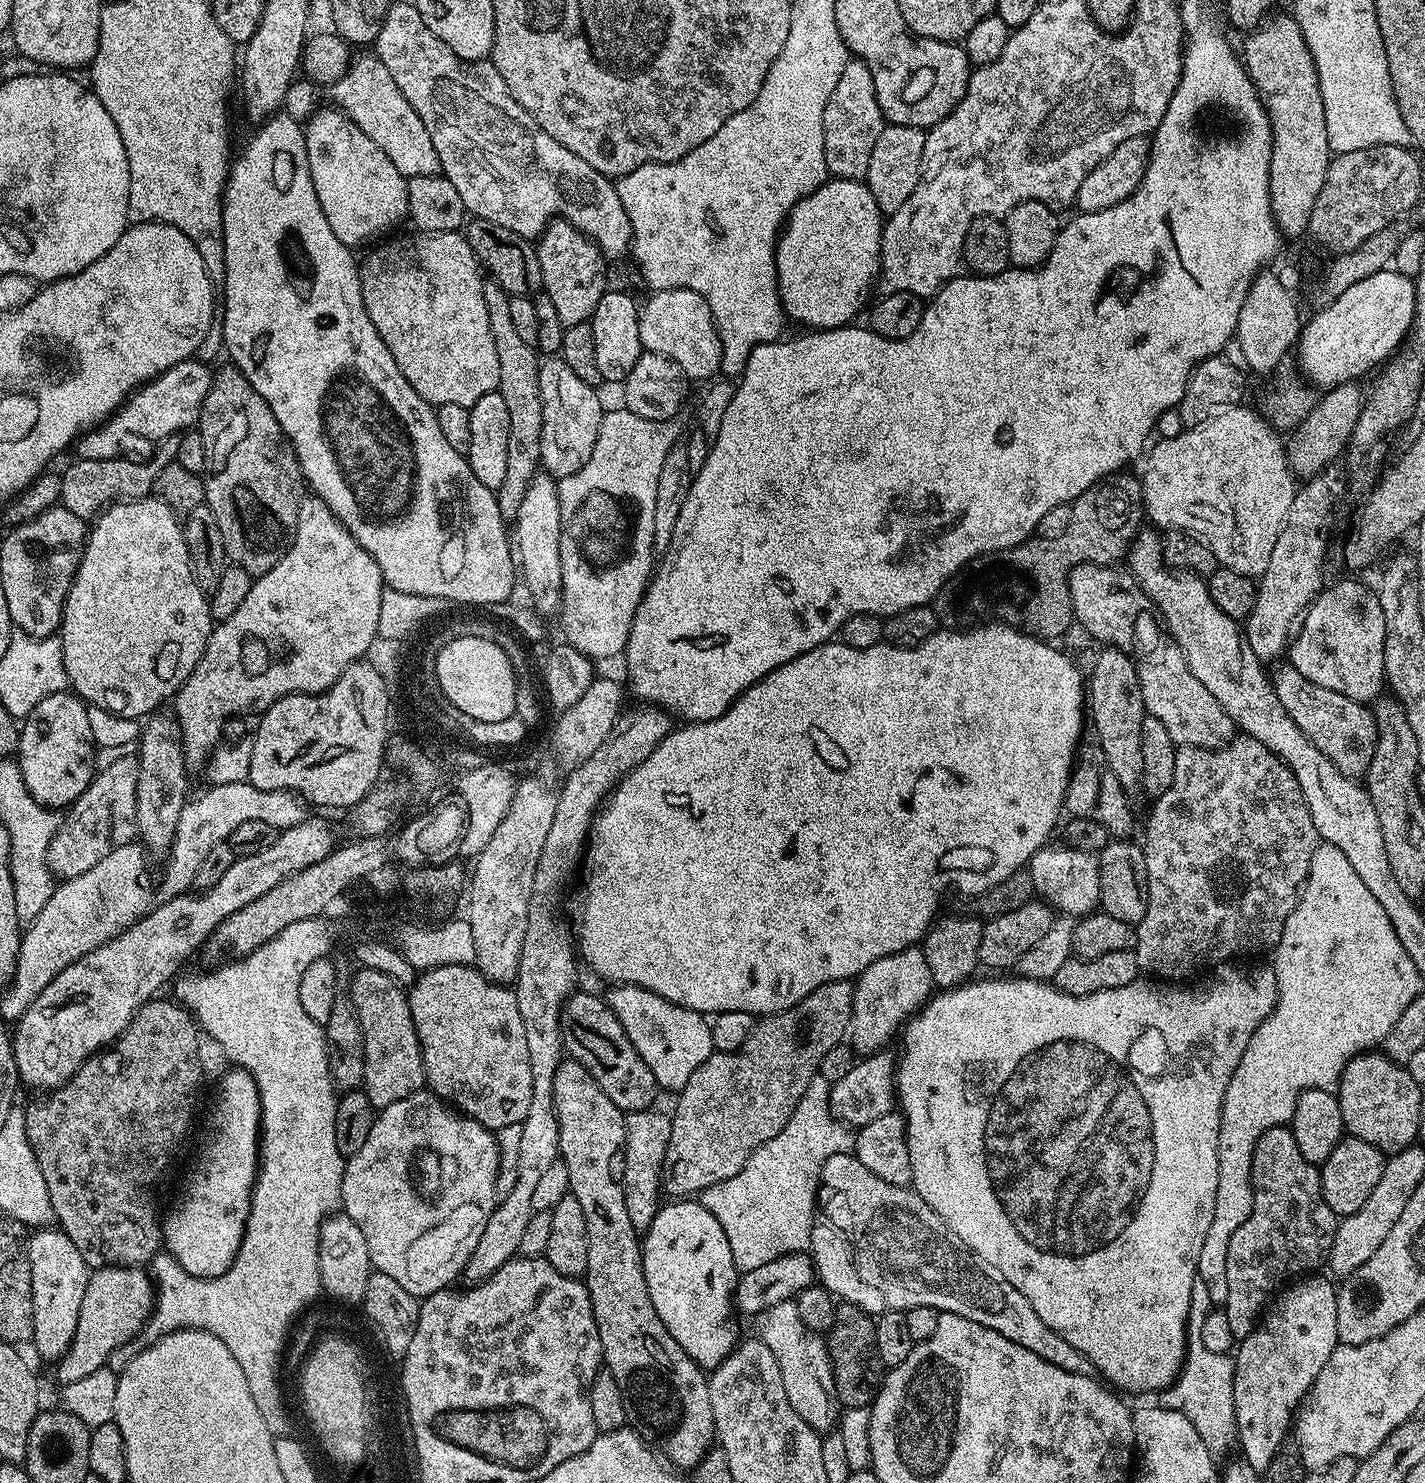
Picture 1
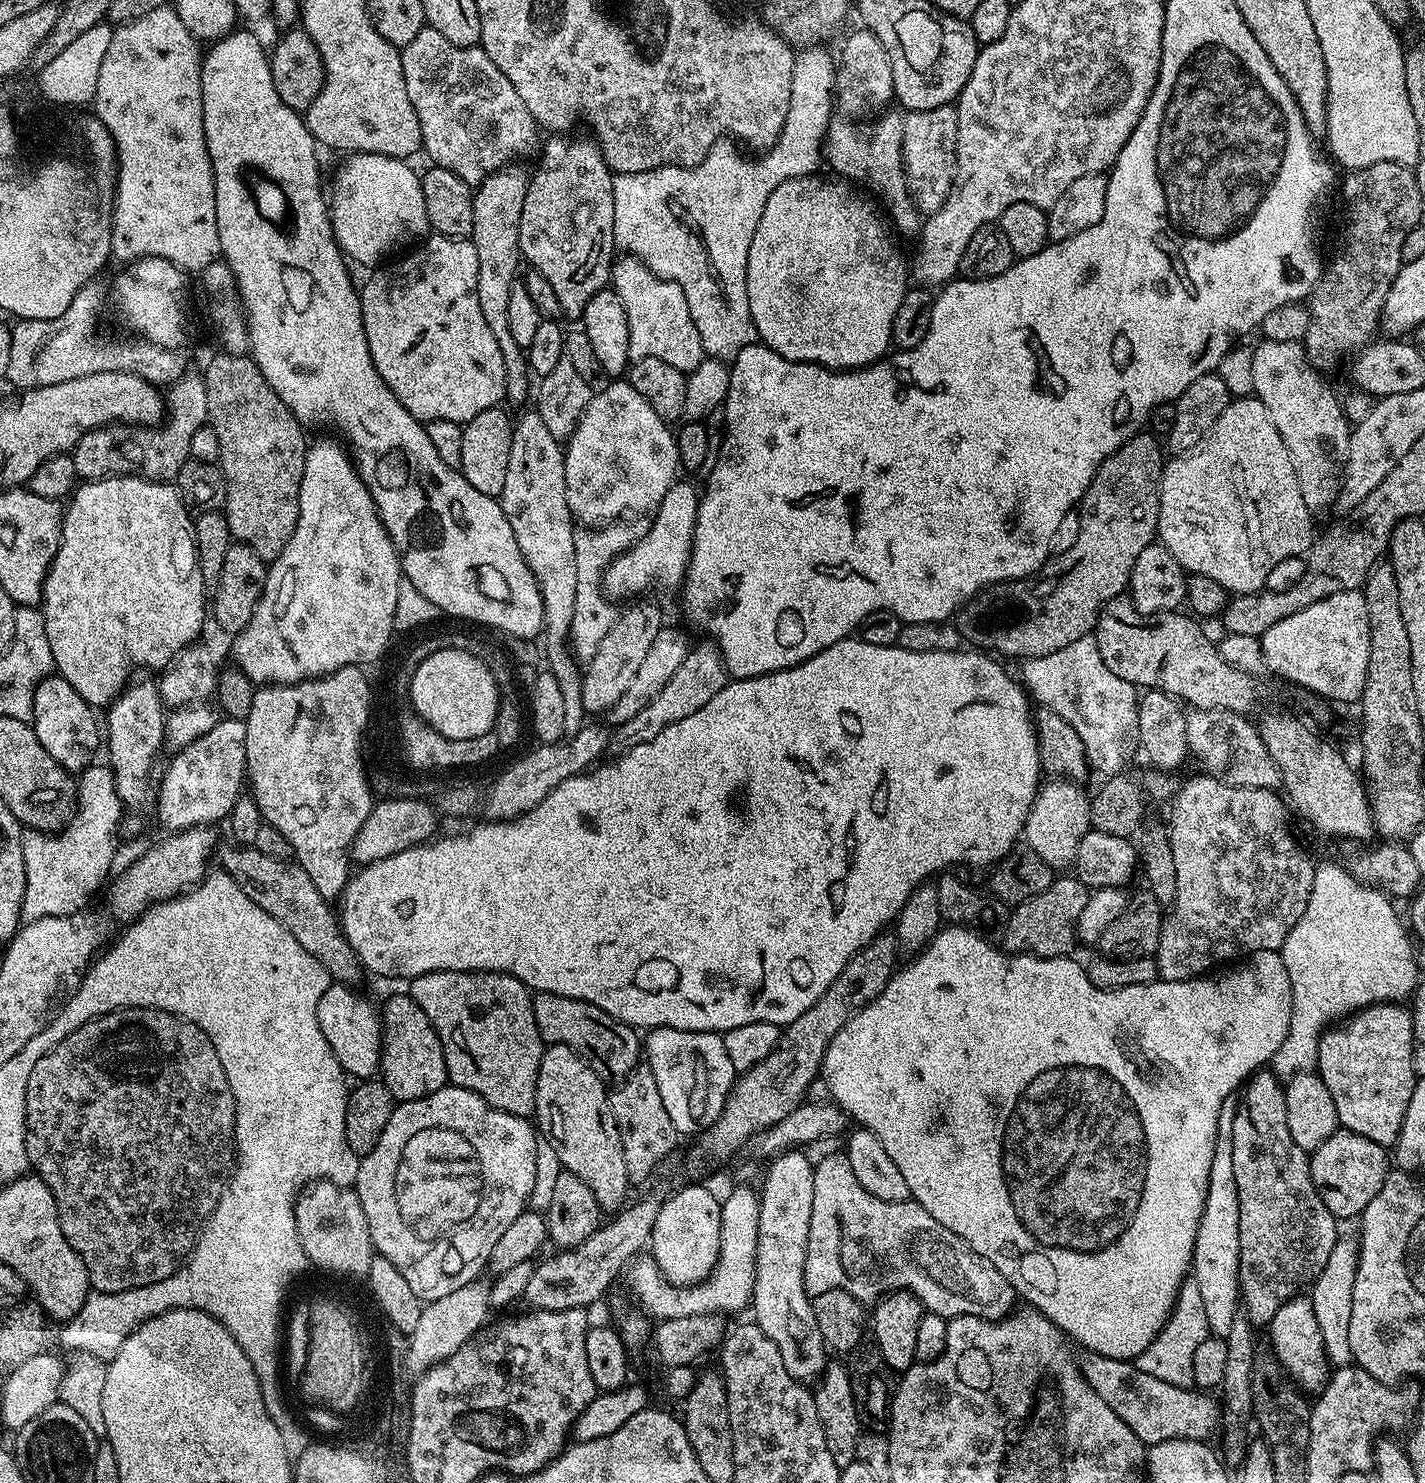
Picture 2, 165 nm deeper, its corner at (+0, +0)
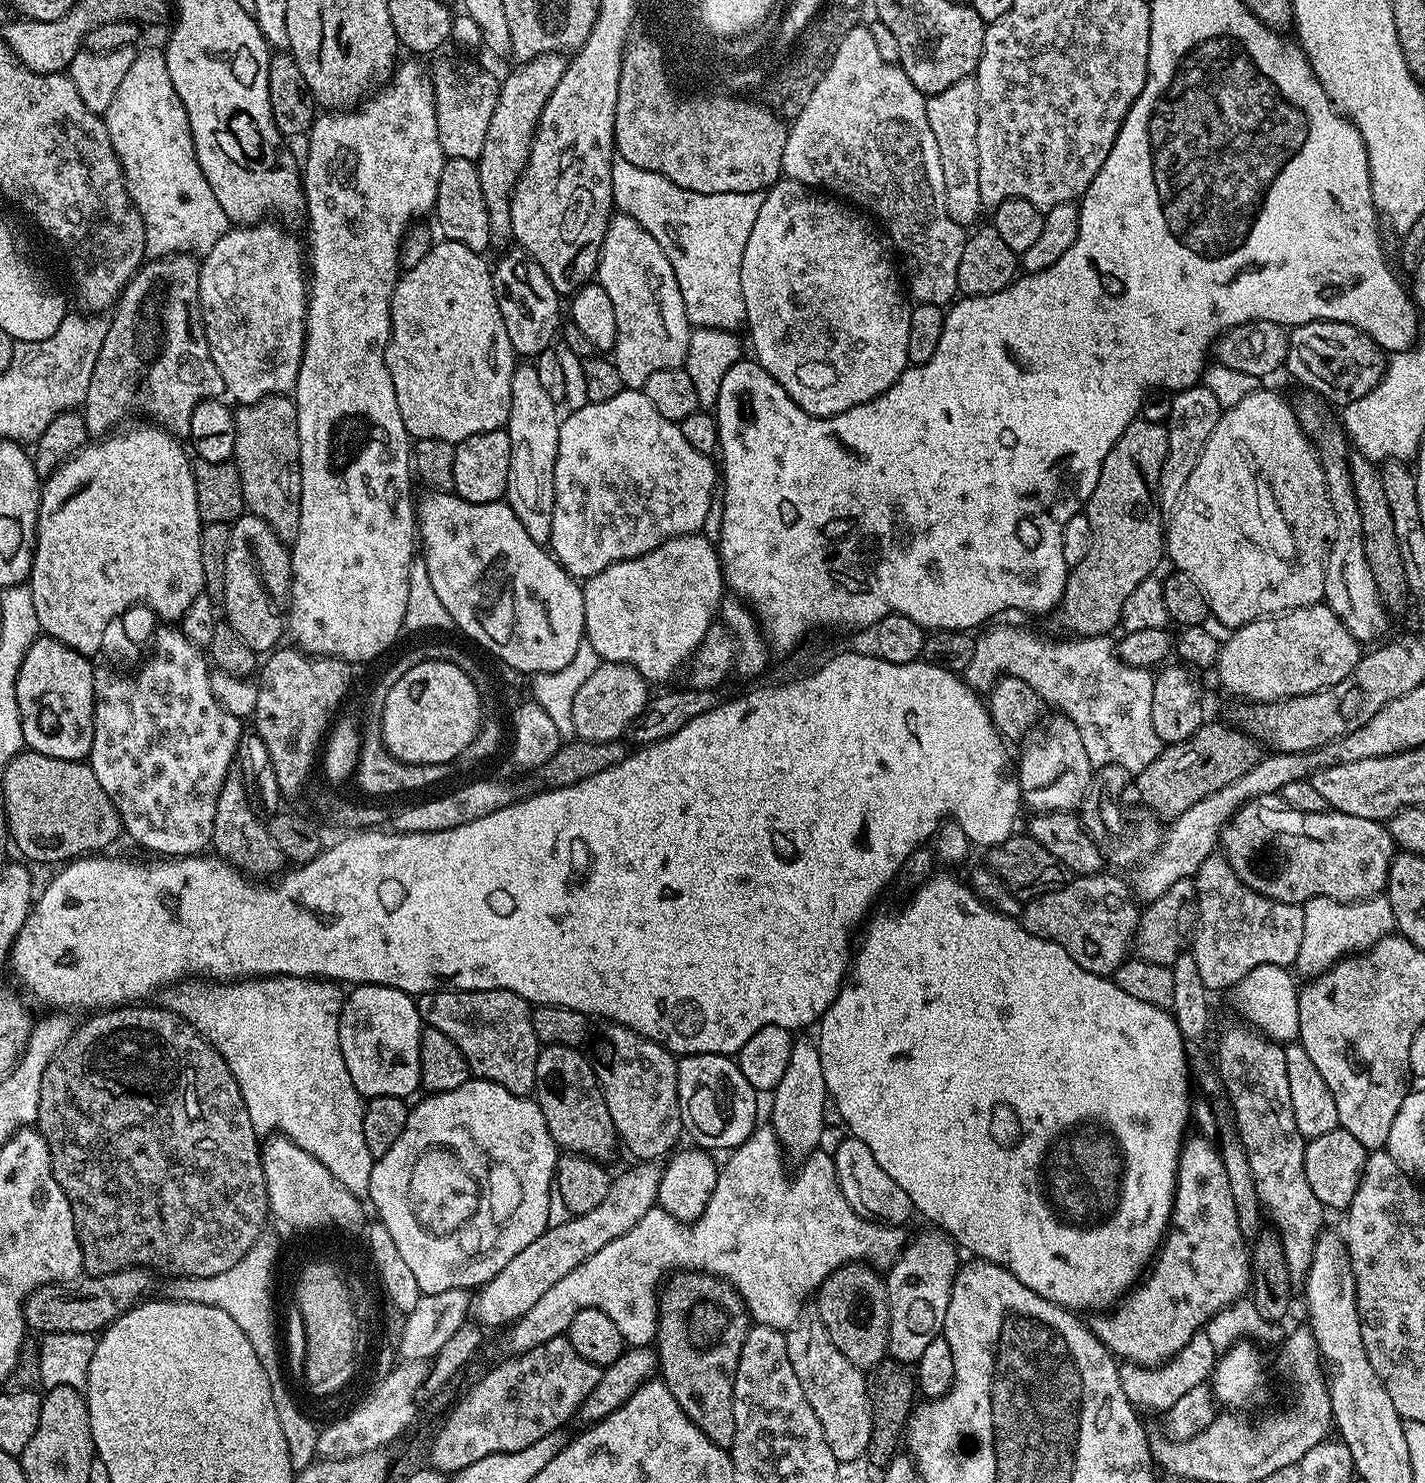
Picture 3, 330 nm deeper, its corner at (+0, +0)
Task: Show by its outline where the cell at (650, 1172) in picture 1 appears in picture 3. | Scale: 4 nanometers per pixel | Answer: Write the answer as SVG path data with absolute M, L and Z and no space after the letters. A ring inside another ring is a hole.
M611 1022L601 1025L590 1036L590 1059L606 1098L606 1110L610 1110L619 1143L623 1147L625 1144L629 1154L637 1156L634 1157L637 1161L659 1161L681 1143L680 1136L682 1140L684 1132L678 1102L677 1057L667 1052L661 1044L655 1044L650 1038L626 1026Z

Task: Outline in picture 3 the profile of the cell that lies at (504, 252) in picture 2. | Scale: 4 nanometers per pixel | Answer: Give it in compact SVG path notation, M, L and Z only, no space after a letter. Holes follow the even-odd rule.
M551 52L550 54L538 54L534 58L523 61L505 80L499 81L500 93L498 102L494 106L494 114L490 118L490 130L486 130L486 142L482 142L482 154L476 161L478 179L482 181L482 198L486 198L486 214L490 214L490 245L493 249L504 250L513 243L512 223L510 222L510 202L512 191L520 176L528 165L532 140L536 137L536 127L540 121L542 110L546 102L550 102L550 94L554 94L554 86L562 82L562 74L566 74L566 66L569 57L562 52Z

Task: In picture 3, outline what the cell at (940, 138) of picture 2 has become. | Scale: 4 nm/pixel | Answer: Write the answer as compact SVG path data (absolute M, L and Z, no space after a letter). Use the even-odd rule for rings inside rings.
M975 75L954 82L954 86L946 86L946 90L931 93L926 99L926 118L930 122L930 130L934 130L934 138L938 138L946 178L946 210L950 210L950 218L954 218L961 228L971 229L977 223L975 220L980 212L985 211L982 189L978 186L978 82Z

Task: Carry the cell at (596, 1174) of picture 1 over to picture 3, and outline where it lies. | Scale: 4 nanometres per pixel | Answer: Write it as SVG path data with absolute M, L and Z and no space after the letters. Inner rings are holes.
M549 1044L541 1047L536 1063L534 1099L546 1118L557 1149L577 1152L592 1160L608 1162L618 1149L616 1127L606 1110L606 1098L592 1069L591 1059L576 1046Z

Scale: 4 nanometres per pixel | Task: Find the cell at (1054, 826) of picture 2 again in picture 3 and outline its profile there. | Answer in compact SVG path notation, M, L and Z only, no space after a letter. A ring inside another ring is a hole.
M1052 714L1047 720L1048 717L1035 729L1031 739L1023 745L1025 748L1020 756L1020 764L1018 760L1022 800L1027 807L1029 804L1033 808L1031 811L1036 814L1071 812L1079 809L1079 804L1081 807L1085 803L1094 783L1094 769L1086 756L1081 735L1078 734L1074 722L1061 714Z

